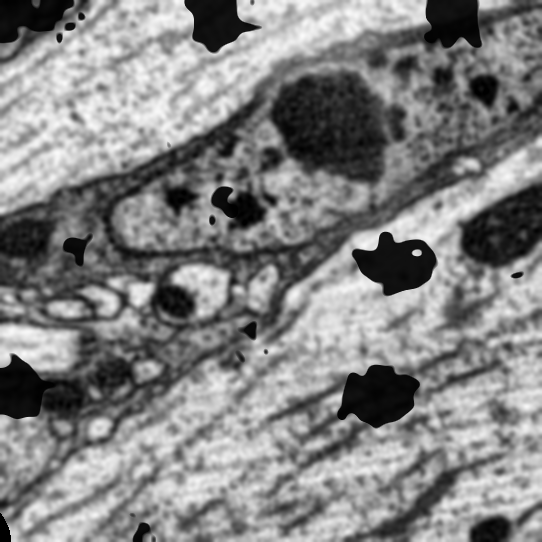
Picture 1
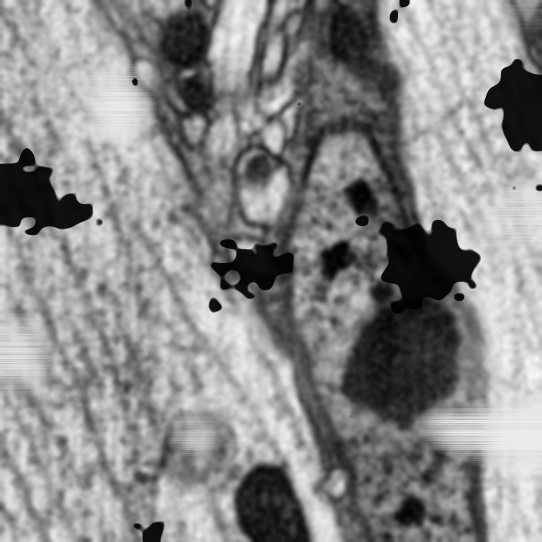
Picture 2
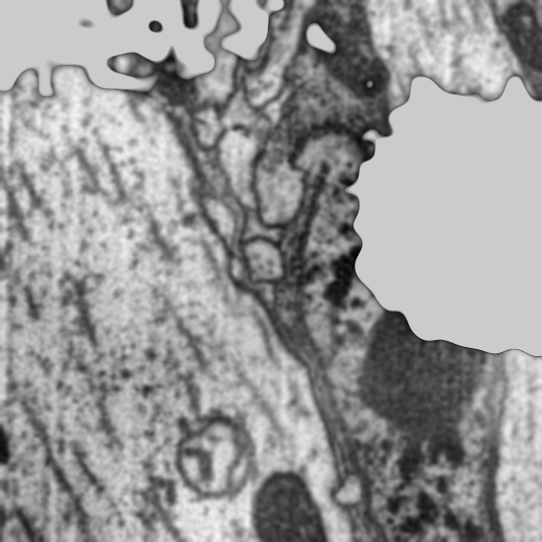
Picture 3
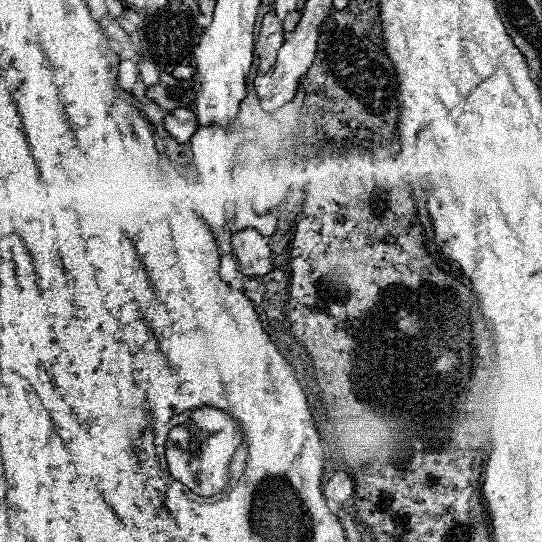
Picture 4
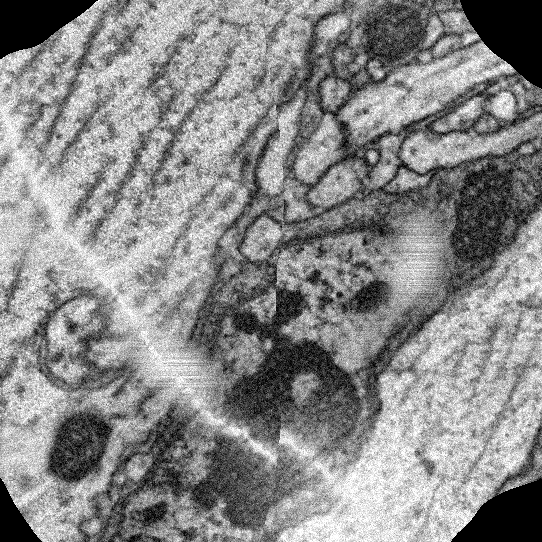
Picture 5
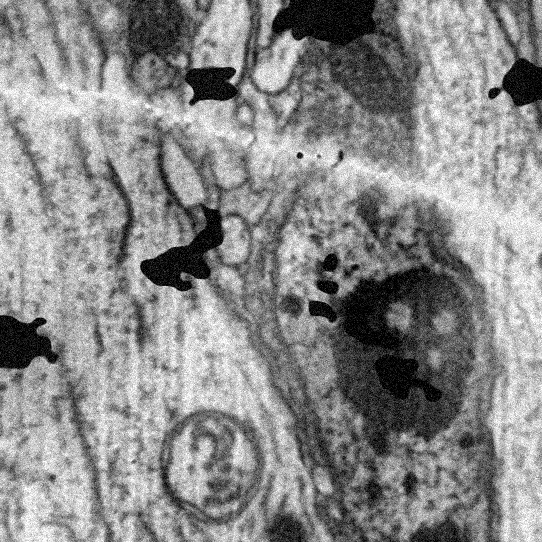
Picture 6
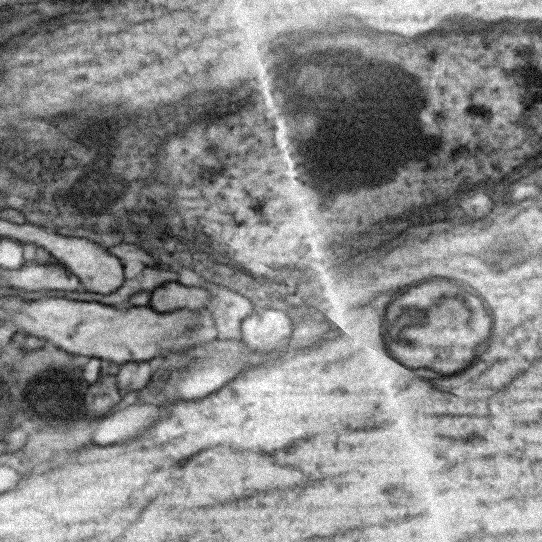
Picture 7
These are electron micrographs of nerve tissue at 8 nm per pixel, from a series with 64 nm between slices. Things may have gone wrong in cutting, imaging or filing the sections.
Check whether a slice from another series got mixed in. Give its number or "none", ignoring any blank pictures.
none

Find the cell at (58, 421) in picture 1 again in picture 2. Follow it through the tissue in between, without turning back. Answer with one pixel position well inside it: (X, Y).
(152, 31)

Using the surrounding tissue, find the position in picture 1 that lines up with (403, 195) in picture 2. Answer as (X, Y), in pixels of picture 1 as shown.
(172, 155)

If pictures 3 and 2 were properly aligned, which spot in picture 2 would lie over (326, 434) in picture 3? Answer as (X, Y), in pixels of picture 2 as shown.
(309, 429)

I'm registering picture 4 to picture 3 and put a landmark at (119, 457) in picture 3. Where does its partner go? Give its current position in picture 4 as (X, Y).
(110, 451)

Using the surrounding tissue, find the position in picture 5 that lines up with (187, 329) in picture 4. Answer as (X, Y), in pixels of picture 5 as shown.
(163, 241)

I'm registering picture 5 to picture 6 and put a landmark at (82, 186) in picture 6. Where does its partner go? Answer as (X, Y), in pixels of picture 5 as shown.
(219, 56)

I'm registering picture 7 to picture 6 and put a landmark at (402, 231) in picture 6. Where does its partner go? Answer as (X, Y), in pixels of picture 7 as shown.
(227, 140)

